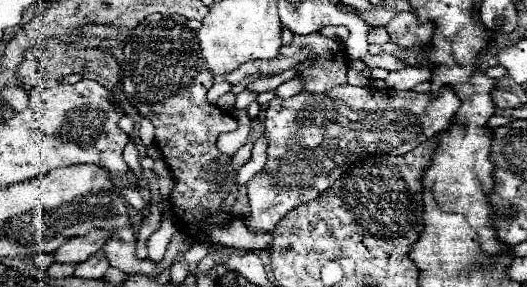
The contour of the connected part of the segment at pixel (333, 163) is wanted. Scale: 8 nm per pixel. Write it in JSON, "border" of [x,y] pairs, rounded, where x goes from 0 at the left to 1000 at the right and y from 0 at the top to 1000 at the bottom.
{"border":[[[649,293],[611,328],[569,321],[554,341],[520,341],[512,376],[505,383],[505,467],[509,467],[509,523],[505,523],[505,578],[471,634],[471,690],[474,690],[474,760],[467,774],[474,808],[505,815],[516,808],[520,787],[550,739],[554,725],[581,711],[603,690],[615,662],[622,662],[638,620],[660,592],[676,557],[687,557],[706,537],[748,537],[763,544],[801,502],[805,488],[846,453],[873,376],[873,348],[858,314],[835,314],[831,341],[820,348],[812,321],[759,321],[759,314],[717,314],[717,307],[672,307],[664,293]]]}

